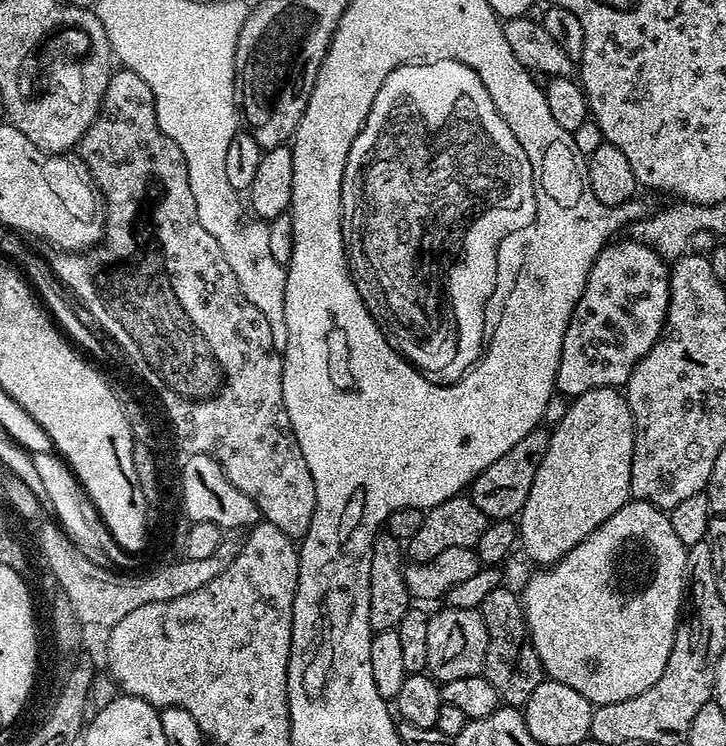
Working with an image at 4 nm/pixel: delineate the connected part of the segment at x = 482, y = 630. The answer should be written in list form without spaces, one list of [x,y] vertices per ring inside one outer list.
[[[441,607],[441,612],[432,612],[428,618],[426,637],[427,675],[441,685],[458,678],[479,676],[486,662],[486,626],[479,611],[474,608]]]

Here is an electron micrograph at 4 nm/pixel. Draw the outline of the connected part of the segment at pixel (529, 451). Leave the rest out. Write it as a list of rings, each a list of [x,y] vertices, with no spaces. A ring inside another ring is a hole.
[[[537,426],[522,442],[510,446],[502,458],[490,462],[482,474],[478,474],[470,485],[470,499],[482,514],[488,516],[489,521],[511,520],[519,517],[520,511],[524,508],[526,494],[530,494],[530,486],[534,482],[534,474],[538,474],[538,466],[546,454],[549,433],[543,432],[543,427]]]

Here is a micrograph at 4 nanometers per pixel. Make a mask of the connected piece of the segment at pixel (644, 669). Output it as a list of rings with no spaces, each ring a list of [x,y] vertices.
[[[632,498],[628,503],[623,504],[613,516],[606,518],[606,522],[598,526],[598,530],[594,530],[582,543],[574,546],[574,550],[570,550],[557,564],[536,570],[536,573],[524,584],[522,603],[524,617],[528,623],[528,634],[532,638],[534,650],[538,650],[538,658],[544,667],[545,677],[570,686],[570,690],[578,690],[578,694],[582,694],[582,698],[586,698],[594,706],[626,702],[642,694],[642,690],[650,690],[650,686],[654,686],[654,682],[662,678],[662,670],[666,670],[666,662],[674,646],[676,625],[682,612],[682,597],[686,592],[685,566],[686,545],[678,542],[678,534],[674,534],[671,515],[663,508],[655,508],[653,504],[648,504],[644,500]]]

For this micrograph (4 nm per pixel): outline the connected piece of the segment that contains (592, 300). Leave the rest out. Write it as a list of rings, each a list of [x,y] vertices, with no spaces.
[[[635,238],[627,239],[604,245],[566,326],[556,392],[565,392],[568,398],[595,388],[619,389],[627,385],[634,366],[650,351],[668,319],[670,268],[665,257]]]

